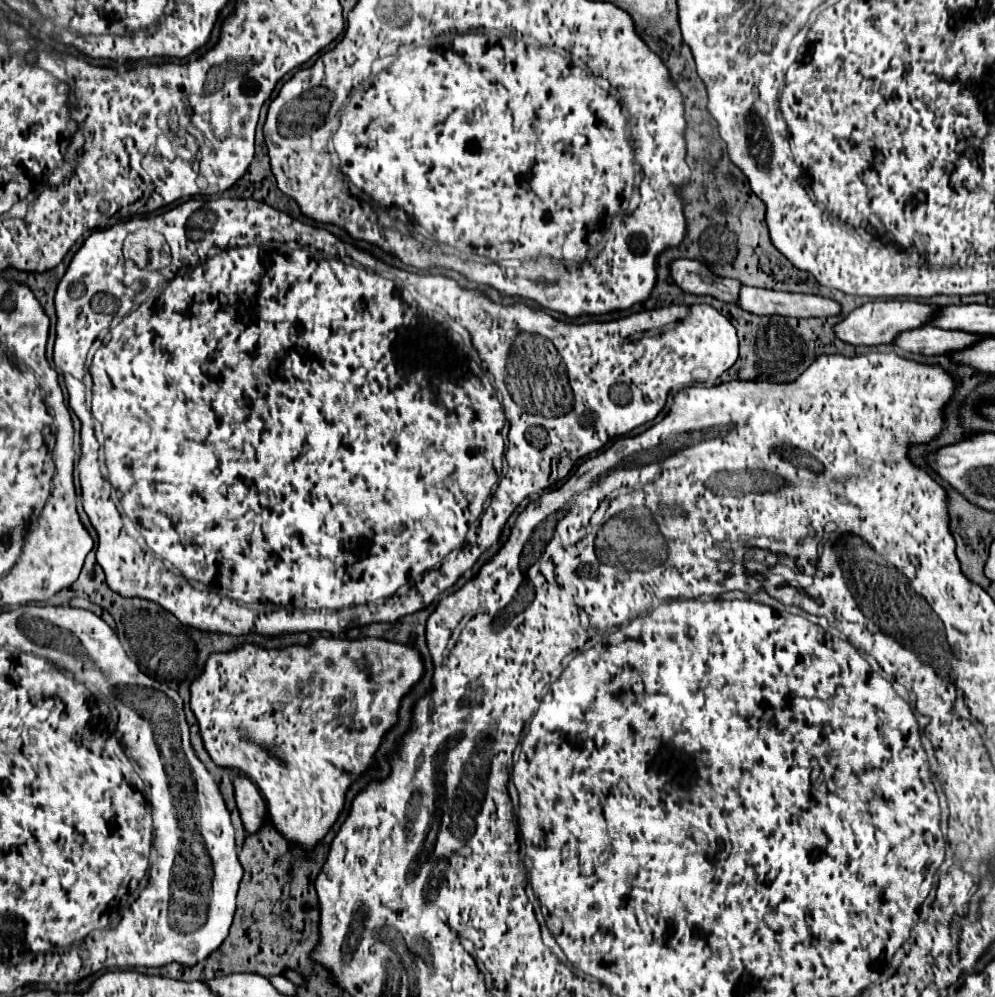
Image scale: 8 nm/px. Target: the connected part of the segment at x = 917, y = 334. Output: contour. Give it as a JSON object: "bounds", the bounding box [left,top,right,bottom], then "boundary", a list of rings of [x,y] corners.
{"bounds":[892,327,978,355],"boundary":[[[924,327],[924,329],[912,329],[912,333],[900,333],[892,345],[914,353],[914,355],[942,355],[948,351],[964,349],[978,341],[978,335],[962,333],[962,331],[944,331],[936,327]]]}

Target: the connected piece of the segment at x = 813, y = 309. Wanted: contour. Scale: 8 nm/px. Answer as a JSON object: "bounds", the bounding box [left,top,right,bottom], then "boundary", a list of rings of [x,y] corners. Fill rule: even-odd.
{"bounds":[736,285,840,317],"boundary":[[[742,285],[736,305],[756,315],[784,315],[784,317],[828,317],[838,315],[840,305],[820,295],[784,293],[772,289],[756,289]]]}

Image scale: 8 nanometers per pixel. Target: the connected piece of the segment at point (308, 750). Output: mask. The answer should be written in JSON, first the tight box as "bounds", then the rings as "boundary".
{"bounds":[190,637,424,849],"boundary":[[[366,637],[360,638],[358,641],[316,639],[310,647],[290,645],[290,647],[274,649],[274,651],[266,651],[266,649],[256,647],[256,645],[244,645],[240,649],[230,651],[230,653],[214,653],[214,655],[210,655],[210,659],[206,661],[204,673],[190,687],[190,691],[192,691],[190,707],[192,707],[192,711],[194,711],[196,719],[198,719],[200,733],[202,733],[202,739],[204,739],[204,747],[210,753],[210,757],[218,765],[222,765],[222,767],[236,767],[246,777],[250,777],[256,783],[256,787],[260,789],[260,793],[264,795],[264,799],[268,803],[270,819],[274,821],[278,831],[284,833],[284,837],[288,841],[294,841],[294,843],[298,843],[298,845],[302,845],[306,849],[312,849],[328,833],[328,829],[334,825],[334,821],[338,819],[338,813],[344,807],[346,789],[352,785],[352,781],[360,773],[364,773],[372,765],[374,753],[376,753],[376,749],[380,745],[382,735],[396,723],[396,711],[398,711],[398,703],[400,703],[402,695],[406,695],[408,689],[414,683],[420,681],[422,673],[424,673],[422,659],[420,659],[420,653],[414,647],[398,645],[398,643],[386,643],[384,638]]]}

